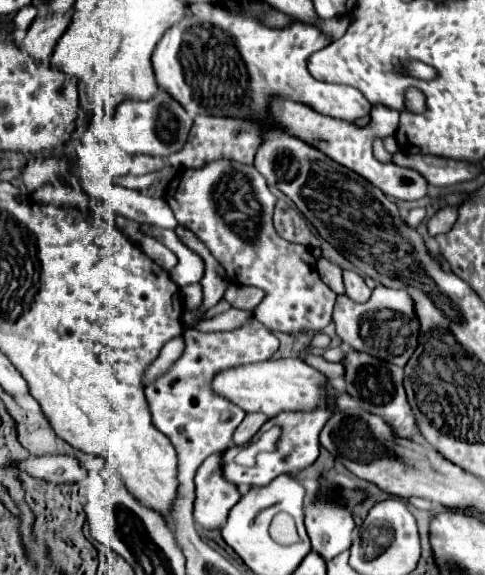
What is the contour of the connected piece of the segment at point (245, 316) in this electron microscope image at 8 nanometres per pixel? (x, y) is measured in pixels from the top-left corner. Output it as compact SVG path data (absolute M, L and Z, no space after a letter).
M228 309L212 319L200 319L198 321L198 329L200 331L230 331L230 329L238 329L244 323L248 323L252 319L252 311L242 311L242 309Z

